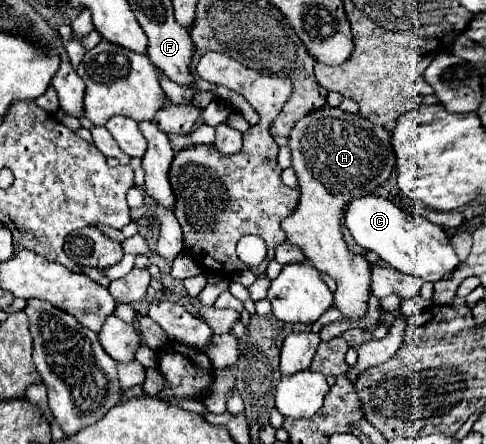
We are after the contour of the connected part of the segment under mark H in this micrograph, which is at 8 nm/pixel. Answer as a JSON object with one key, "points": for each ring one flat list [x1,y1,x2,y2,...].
{"points":[[323,105,321,109,315,109,301,117,289,135,289,149,293,157,293,169,299,181,299,203,295,211,281,221,281,229,287,235,287,241,303,251,303,255,309,259,309,263,327,275,331,275,337,281,335,291,335,307,343,311,347,319,363,317,367,311,367,299,369,299,369,283,371,283,371,265,365,255,357,255,347,249,347,243,341,233,341,217,343,207,355,199,363,197,367,193,375,193,391,175,395,167,395,153,391,147,391,131,387,127,375,125,369,119,365,119,359,113,347,113,339,107]]}

